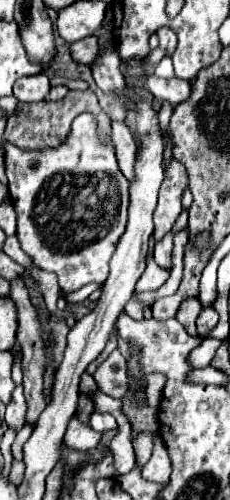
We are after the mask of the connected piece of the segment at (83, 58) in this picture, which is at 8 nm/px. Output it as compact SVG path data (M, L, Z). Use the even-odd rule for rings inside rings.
M92 35L92 37L86 37L82 41L76 41L70 45L70 55L76 63L82 63L82 65L90 65L96 55L98 55L98 39Z

